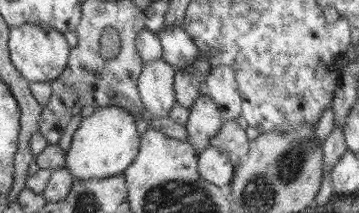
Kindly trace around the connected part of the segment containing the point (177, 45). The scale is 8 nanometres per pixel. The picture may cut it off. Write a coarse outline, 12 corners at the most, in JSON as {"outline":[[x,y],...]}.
{"outline":[[182,25],[157,33],[162,59],[176,71],[194,66],[198,48]]}

